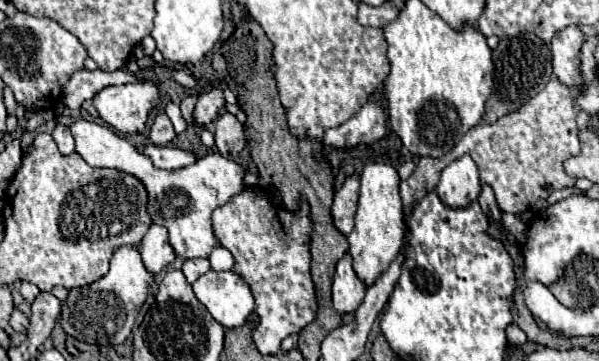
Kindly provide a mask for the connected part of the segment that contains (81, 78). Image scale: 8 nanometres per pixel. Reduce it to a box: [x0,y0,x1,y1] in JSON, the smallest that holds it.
[63,69,137,109]

